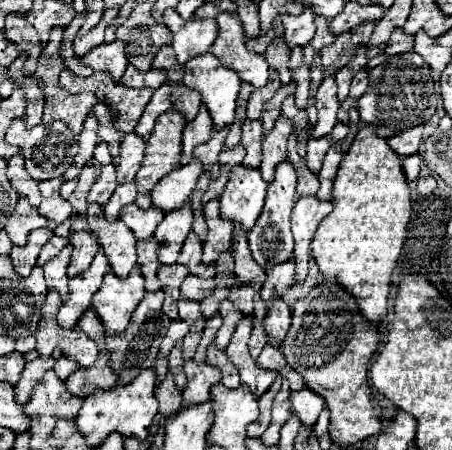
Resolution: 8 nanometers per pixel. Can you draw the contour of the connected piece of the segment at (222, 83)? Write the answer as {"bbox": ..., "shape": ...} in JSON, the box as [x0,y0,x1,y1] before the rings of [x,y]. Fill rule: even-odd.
{"bbox":[183,52,241,130],"shape":[[[207,52],[205,56],[193,58],[185,64],[183,84],[201,94],[201,102],[209,110],[209,116],[213,120],[213,130],[223,130],[235,122],[235,100],[241,88],[241,80],[233,70],[223,68],[221,62],[211,52]]]}

